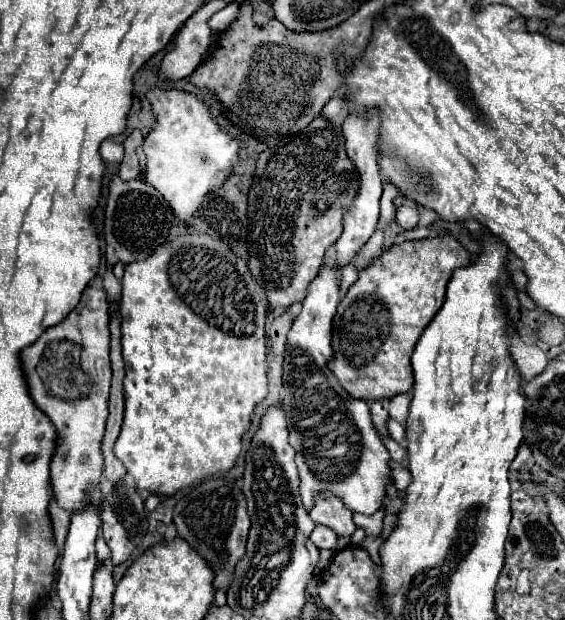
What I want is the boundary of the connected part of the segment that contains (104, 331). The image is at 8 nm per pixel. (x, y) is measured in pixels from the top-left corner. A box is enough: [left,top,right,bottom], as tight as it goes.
[21,286,111,512]

